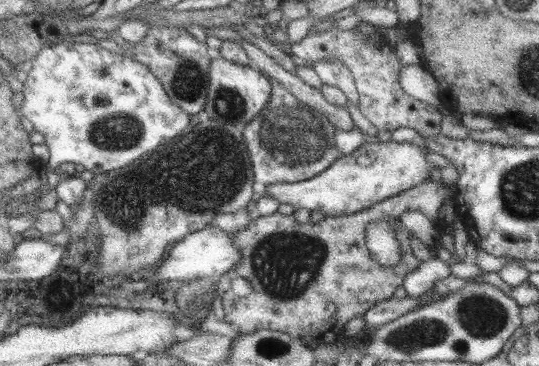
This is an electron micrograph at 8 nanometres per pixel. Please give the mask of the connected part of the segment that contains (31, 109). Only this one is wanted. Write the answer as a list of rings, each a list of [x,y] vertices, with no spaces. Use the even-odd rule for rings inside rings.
[[[65,40],[45,48],[34,62],[23,93],[25,100],[21,111],[28,125],[46,138],[51,151],[48,165],[58,172],[65,163],[75,163],[95,175],[125,168],[183,134],[193,122],[191,113],[171,99],[170,92],[149,66],[127,54],[102,48],[98,43]]]

